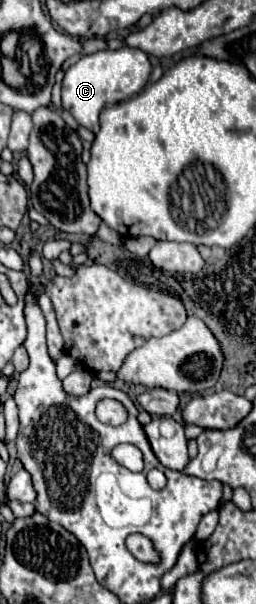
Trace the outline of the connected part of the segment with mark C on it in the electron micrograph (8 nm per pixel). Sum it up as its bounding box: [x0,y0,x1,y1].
[63,47,151,133]

